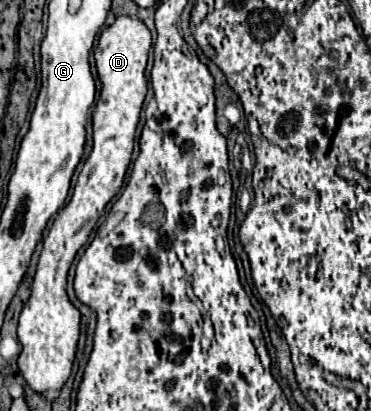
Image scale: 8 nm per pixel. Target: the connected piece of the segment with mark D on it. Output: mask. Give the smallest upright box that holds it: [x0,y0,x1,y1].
[18,16,150,392]

